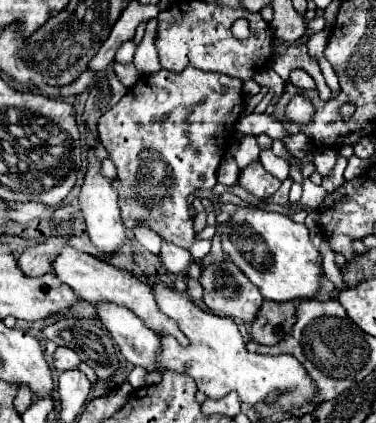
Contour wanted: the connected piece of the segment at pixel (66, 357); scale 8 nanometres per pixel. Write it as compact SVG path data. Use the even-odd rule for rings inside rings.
M64 346L56 348L52 358L54 358L56 370L72 370L72 368L78 368L78 364L80 364L80 356L74 350L64 348Z

